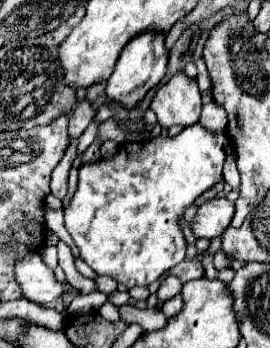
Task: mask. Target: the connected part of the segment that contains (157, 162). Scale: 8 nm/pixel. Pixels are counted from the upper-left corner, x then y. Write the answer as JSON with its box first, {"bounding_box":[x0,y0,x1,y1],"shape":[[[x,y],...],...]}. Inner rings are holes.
{"bounding_box":[63,125,229,287],"shape":[[[203,125],[185,127],[177,137],[157,137],[143,143],[127,143],[119,147],[113,159],[83,165],[79,169],[79,185],[69,203],[63,209],[65,227],[79,247],[81,259],[97,273],[115,279],[127,287],[149,285],[165,275],[171,267],[185,259],[185,237],[179,227],[179,217],[185,207],[191,205],[203,191],[211,189],[221,179],[221,167],[225,161],[223,147],[229,143],[225,131],[215,133]]]}

